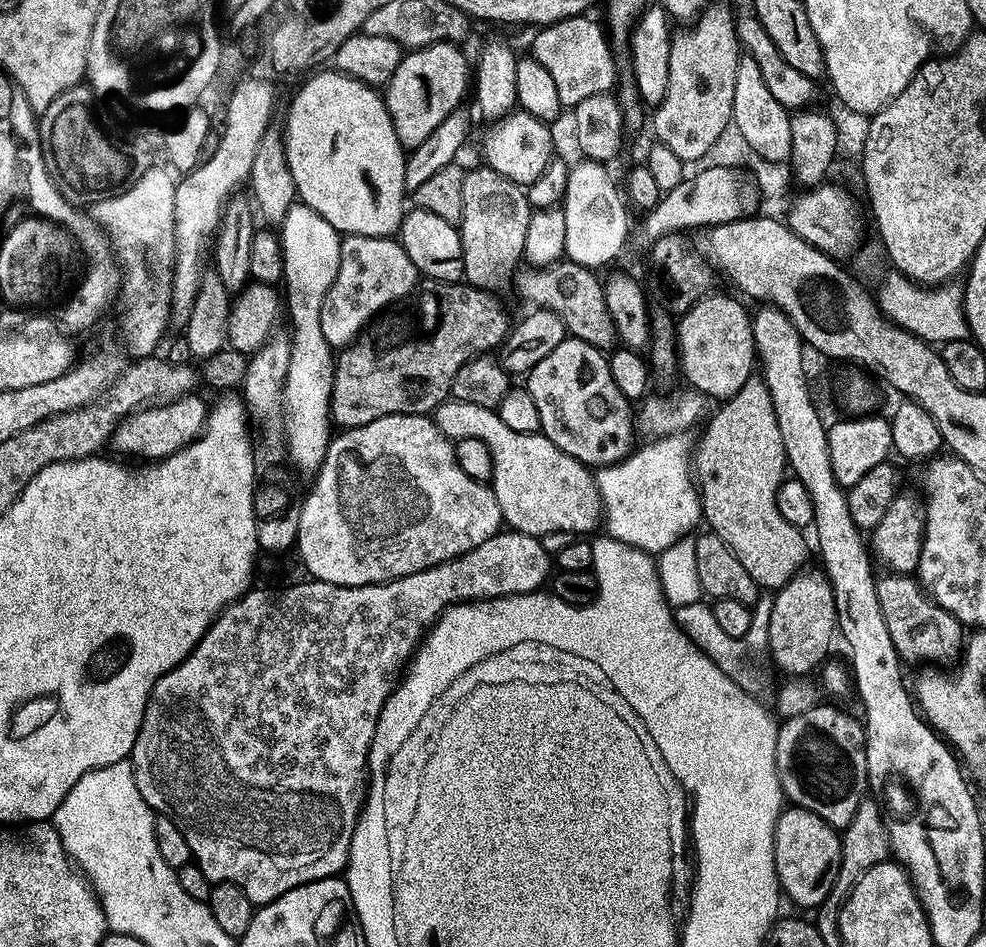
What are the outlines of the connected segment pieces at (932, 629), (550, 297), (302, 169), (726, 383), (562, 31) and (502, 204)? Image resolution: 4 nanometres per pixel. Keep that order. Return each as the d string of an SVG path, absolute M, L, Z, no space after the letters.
M884 574L876 581L878 590L878 606L882 606L882 618L886 618L886 630L890 630L890 642L894 642L897 654L901 661L924 660L920 662L931 662L936 666L946 666L961 655L966 643L966 628L960 621L954 618L942 606L933 602L931 596L920 587L919 579L913 578L908 574Z
M561 258L555 264L540 267L524 266L515 273L516 288L537 309L556 312L567 328L569 337L586 342L601 350L608 350L617 343L614 322L606 310L604 285L601 277L593 269L584 268L567 258Z
M337 70L315 72L313 71L311 73L313 76L293 94L292 101L288 104L288 117L284 120L284 128L282 127L286 162L289 164L290 175L294 180L299 203L310 206L310 210L322 214L322 218L326 218L326 222L330 222L330 226L334 226L336 231L341 234L347 234L349 236L391 237L393 234L399 233L400 224L404 221L406 215L406 207L404 208L404 196L406 197L404 186L406 149L401 144L398 134L394 130L394 122L390 118L388 107L384 105L384 97L375 87L344 72Z
M707 294L692 305L679 317L676 324L676 351L678 353L678 372L685 376L687 383L705 397L717 396L717 401L724 402L742 390L746 380L757 367L756 347L752 333L752 316L732 296L714 296Z
M583 14L570 16L539 29L540 33L532 40L531 59L542 62L546 70L550 70L550 78L554 78L554 86L558 86L558 98L561 105L574 106L582 102L582 98L590 98L590 94L602 94L612 92L618 84L618 71L616 72L616 60L612 57L614 51L605 29L600 28L591 20L591 15Z
M487 166L479 167L472 169L469 167L465 171L464 181L460 183L458 189L461 200L458 227L464 255L463 279L478 289L496 290L496 287L503 282L504 276L511 277L521 263L526 246L526 229L530 226L534 209L528 200L527 191L521 185L498 174L498 170Z

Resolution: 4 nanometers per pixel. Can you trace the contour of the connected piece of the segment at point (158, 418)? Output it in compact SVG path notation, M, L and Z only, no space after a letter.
M197 394L179 396L176 400L169 400L167 404L154 404L139 408L123 420L112 432L110 448L121 457L145 456L145 461L159 462L165 456L173 456L188 444L193 444L204 430L204 423L208 420L209 405Z

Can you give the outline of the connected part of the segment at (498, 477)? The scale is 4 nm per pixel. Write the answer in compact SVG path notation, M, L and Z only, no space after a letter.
M449 398L436 407L434 413L436 425L444 431L449 440L455 442L462 438L482 438L486 446L490 446L492 455L492 478L490 487L496 495L503 523L511 531L541 536L554 530L566 530L577 534L592 534L602 520L602 509L599 490L596 488L595 475L576 457L558 450L554 442L550 442L540 432L518 434L518 430L510 430L506 422L502 422L499 411L482 406L474 406L474 402L462 402Z

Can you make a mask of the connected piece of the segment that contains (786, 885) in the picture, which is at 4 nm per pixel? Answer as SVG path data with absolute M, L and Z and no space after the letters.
M788 806L777 818L773 852L780 891L800 908L816 910L830 894L843 862L841 833L818 814L805 808Z

